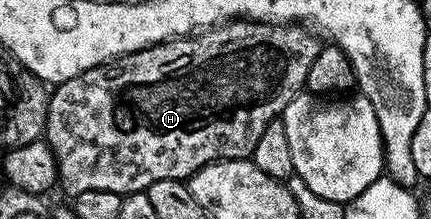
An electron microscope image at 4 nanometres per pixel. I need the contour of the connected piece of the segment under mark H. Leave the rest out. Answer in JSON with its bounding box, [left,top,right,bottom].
[43,20,319,196]

